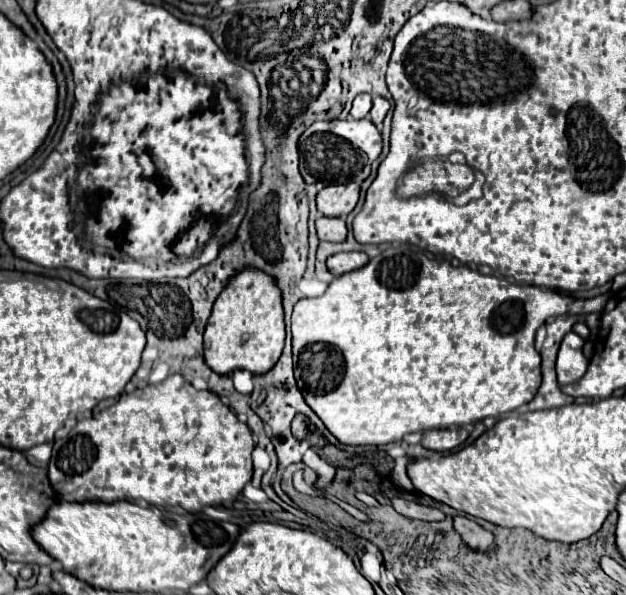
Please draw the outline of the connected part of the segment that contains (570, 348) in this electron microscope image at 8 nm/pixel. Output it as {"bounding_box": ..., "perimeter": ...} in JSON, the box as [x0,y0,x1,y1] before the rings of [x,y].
{"bounding_box":[557,333,589,385],"perimeter":[[[567,333],[565,339],[561,341],[561,349],[557,355],[557,381],[561,385],[569,385],[579,381],[589,365],[589,359],[583,355],[583,345],[585,341],[575,333]]]}

